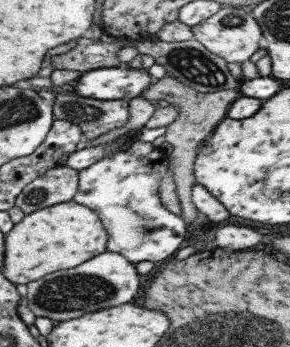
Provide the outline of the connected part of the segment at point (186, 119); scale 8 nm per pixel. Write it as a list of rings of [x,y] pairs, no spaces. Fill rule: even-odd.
[[[165,75],[160,79],[152,78],[150,84],[141,92],[141,97],[146,100],[165,100],[176,109],[175,121],[171,121],[165,127],[164,141],[169,143],[172,150],[169,154],[169,170],[175,183],[175,193],[180,204],[179,217],[185,224],[193,222],[196,217],[196,208],[191,204],[190,190],[194,185],[193,163],[199,146],[208,138],[215,125],[226,117],[226,111],[236,99],[237,92],[234,89],[217,90],[211,93],[202,93],[181,84],[177,79]]]

